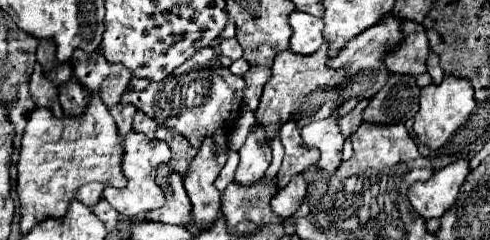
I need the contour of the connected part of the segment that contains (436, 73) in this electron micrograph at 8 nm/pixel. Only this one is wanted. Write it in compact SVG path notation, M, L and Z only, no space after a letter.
M432 51L430 53L430 57L428 57L428 73L432 75L432 79L434 79L434 83L438 85L440 81L442 81L442 77L444 77L444 71L442 71L442 67L440 67L440 57Z

